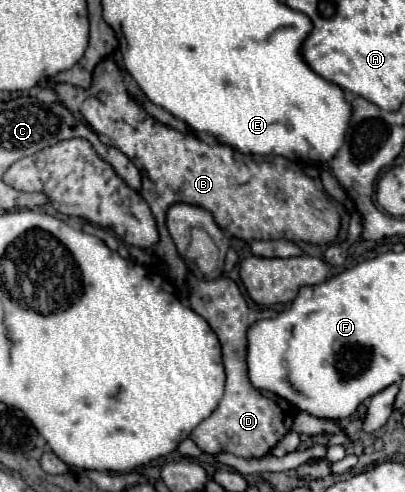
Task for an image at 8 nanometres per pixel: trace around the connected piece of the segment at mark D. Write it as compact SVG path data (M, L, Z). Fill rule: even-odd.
M194 275L188 277L190 285L190 307L196 311L200 317L208 321L212 331L216 333L220 345L222 345L222 359L224 359L224 369L226 369L226 391L214 413L204 419L194 431L192 431L192 441L208 453L208 455L218 455L220 451L232 453L236 457L244 459L260 459L272 451L272 447L292 429L292 419L296 413L296 407L288 403L286 399L274 395L268 397L266 393L258 391L250 379L248 379L248 369L246 369L246 331L250 325L254 325L258 319L266 317L276 317L274 309L264 309L264 311L252 311L238 285L228 279L220 277L214 281L200 281L194 279Z

